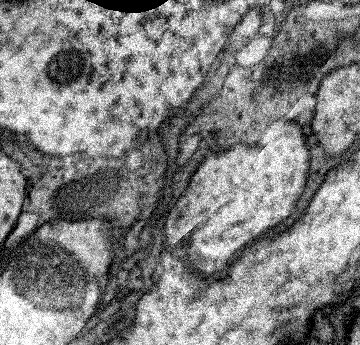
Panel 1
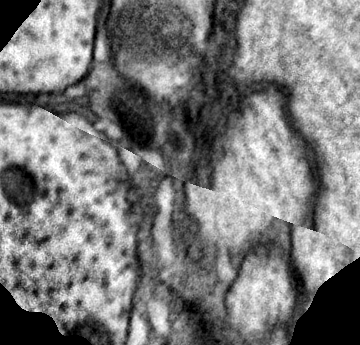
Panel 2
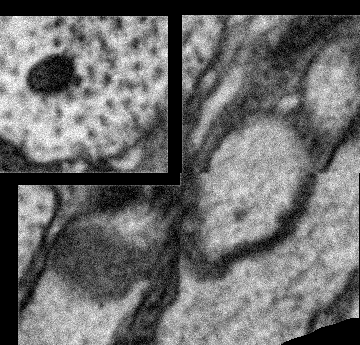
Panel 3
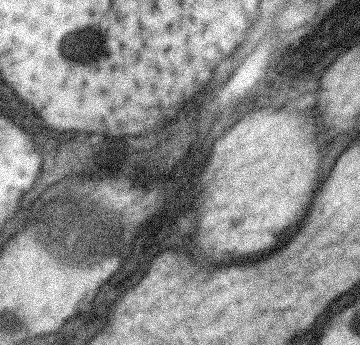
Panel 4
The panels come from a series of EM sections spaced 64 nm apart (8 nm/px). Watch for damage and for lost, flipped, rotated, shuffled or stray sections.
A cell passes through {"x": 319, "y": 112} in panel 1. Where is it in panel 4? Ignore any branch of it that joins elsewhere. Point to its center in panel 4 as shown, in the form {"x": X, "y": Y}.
{"x": 351, "y": 88}

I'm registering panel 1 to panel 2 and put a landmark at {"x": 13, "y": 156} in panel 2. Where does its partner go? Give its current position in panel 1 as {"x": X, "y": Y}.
{"x": 44, "y": 89}

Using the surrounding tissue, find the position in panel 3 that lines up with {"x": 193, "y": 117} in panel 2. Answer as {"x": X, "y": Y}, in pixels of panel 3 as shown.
{"x": 170, "y": 217}

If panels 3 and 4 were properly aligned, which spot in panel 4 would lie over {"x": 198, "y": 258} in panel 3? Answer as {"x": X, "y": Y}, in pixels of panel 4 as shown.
{"x": 186, "y": 259}

